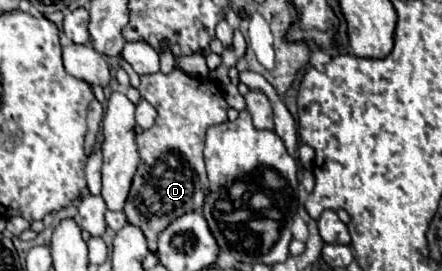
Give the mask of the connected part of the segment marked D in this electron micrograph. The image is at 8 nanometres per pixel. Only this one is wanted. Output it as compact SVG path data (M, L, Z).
M181 72L141 76L141 98L157 110L155 124L135 136L141 164L133 178L133 186L125 204L125 214L131 224L139 224L147 236L149 250L157 250L157 234L167 228L171 220L181 214L201 210L209 188L205 164L203 164L203 142L205 130L213 124L227 120L227 102L223 88L211 78L191 78Z

